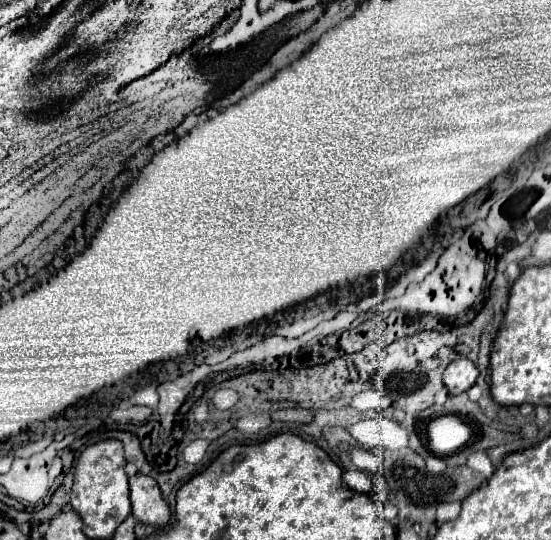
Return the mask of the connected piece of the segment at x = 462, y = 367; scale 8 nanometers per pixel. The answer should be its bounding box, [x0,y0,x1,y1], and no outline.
[443,359,479,395]

